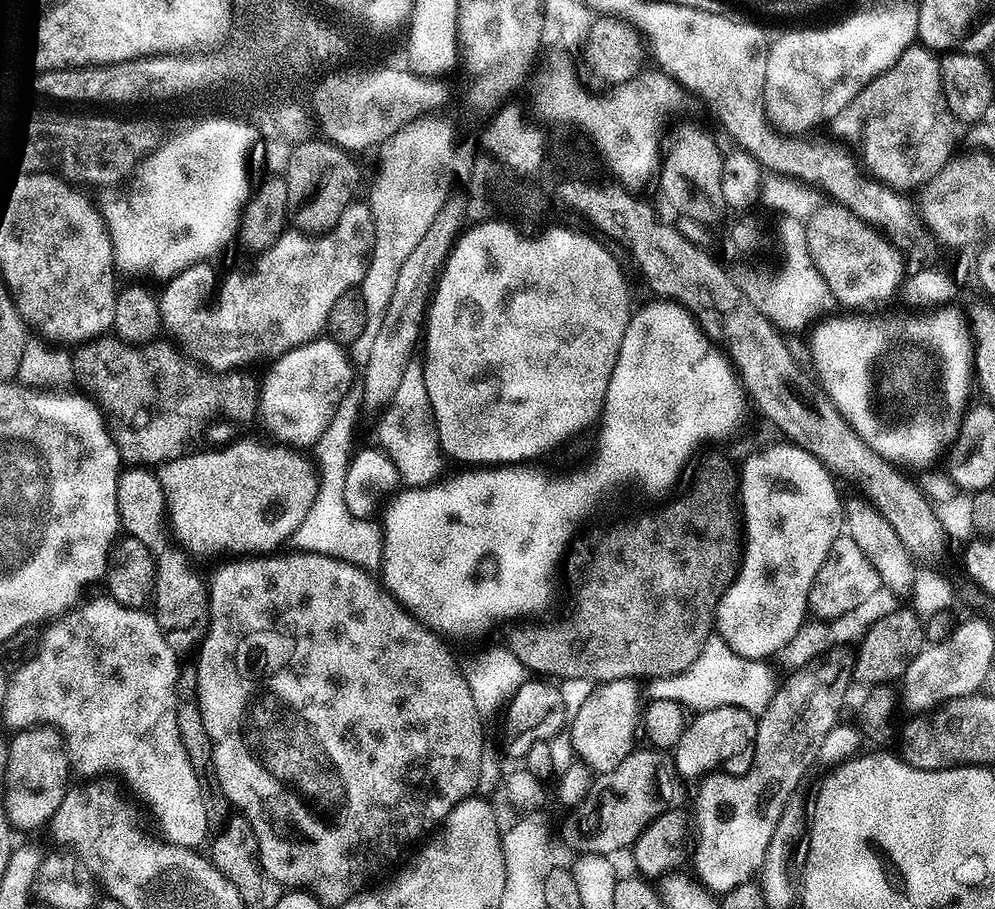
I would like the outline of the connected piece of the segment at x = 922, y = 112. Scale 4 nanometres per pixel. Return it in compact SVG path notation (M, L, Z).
M921 44L910 45L890 70L878 74L852 99L846 117L860 131L859 159L871 179L889 186L893 191L919 189L940 171L955 151L957 140L965 141L969 125L950 112L941 84L939 57Z

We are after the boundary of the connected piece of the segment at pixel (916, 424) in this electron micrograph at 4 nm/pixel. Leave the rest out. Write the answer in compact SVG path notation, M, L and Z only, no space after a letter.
M930 311L934 312L920 312L917 316L908 312L899 316L892 312L881 320L866 321L864 332L860 332L858 317L836 316L833 320L822 321L812 332L812 364L824 383L827 399L837 408L848 404L852 414L862 414L858 420L864 422L864 430L888 430L888 463L895 466L909 464L912 468L924 468L940 455L941 459L955 442L970 404L968 383L973 383L974 376L969 371L969 360L974 348L970 343L969 325L964 325L952 312L946 313L944 320L940 320L936 313L939 311Z

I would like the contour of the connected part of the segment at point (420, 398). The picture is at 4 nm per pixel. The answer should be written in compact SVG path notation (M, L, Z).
M412 359L406 367L401 386L379 421L381 421L379 447L393 460L405 485L431 484L443 473L440 471L444 468L446 457L440 447L440 434L436 429L430 394L426 390L424 365L419 359Z

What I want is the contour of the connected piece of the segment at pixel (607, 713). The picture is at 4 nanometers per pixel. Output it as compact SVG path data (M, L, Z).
M628 679L628 680L610 680L604 683L601 683L599 686L593 687L596 688L593 690L592 693L589 694L588 697L585 698L584 701L580 704L580 709L576 712L576 717L571 717L570 720L570 728L572 724L572 748L574 751L577 752L579 763L584 764L586 767L590 768L593 773L596 774L607 774L610 770L614 770L618 767L623 760L627 760L629 756L632 755L634 751L634 745L632 743L636 740L636 732L638 736L638 729L641 727L642 724L642 703L640 704L640 692L636 689L637 681L635 679Z

